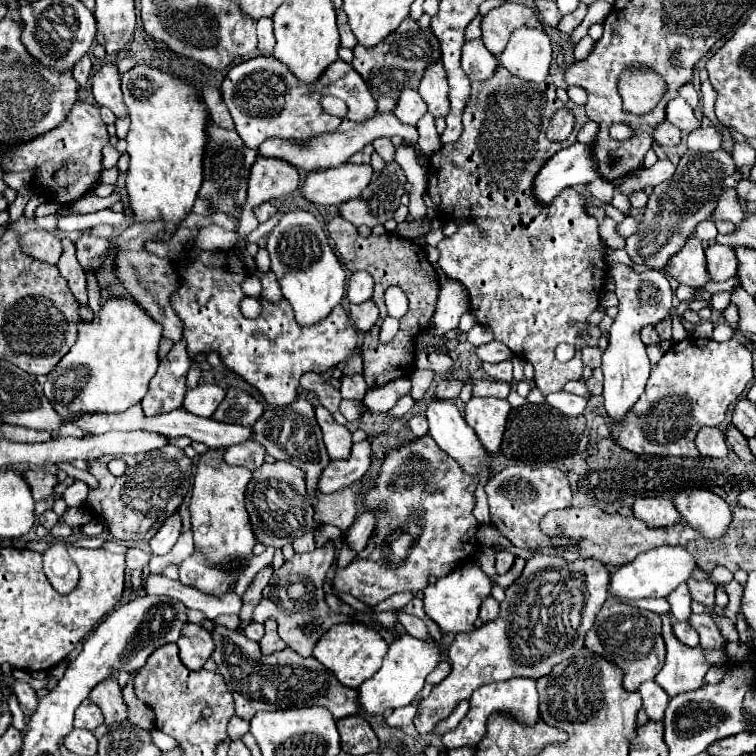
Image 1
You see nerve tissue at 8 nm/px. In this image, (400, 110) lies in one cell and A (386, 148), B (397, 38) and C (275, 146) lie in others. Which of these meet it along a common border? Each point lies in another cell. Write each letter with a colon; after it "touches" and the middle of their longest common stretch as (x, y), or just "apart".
A: apart
B: touches (400, 93)
C: touches (402, 121)

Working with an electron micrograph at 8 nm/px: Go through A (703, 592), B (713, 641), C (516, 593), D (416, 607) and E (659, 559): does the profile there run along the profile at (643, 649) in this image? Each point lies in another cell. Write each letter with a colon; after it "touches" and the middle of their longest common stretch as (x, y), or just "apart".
A: apart
B: apart
C: touches (594, 621)
D: apart
E: touches (618, 599)

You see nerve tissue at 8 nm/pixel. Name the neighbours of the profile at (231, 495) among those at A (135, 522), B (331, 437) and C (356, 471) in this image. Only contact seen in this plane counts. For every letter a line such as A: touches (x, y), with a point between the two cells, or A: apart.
A: touches (193, 475)
B: apart
C: apart

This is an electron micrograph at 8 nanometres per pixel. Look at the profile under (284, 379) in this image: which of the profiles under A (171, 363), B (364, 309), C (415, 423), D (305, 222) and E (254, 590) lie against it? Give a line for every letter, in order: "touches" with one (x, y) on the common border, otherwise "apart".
A: touches (186, 349)
B: touches (351, 322)
C: apart
D: touches (306, 324)
E: apart

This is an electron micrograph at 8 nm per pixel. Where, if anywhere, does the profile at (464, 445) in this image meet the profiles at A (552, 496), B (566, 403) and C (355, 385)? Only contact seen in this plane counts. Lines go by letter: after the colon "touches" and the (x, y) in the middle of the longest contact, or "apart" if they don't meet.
A: touches (488, 502)
B: apart
C: apart

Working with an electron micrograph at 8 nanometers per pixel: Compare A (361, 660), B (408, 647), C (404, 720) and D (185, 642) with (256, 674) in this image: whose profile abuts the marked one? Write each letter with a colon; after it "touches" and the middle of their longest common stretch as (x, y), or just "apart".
A: touches (333, 673)
B: touches (358, 698)
C: apart
D: touches (213, 643)

